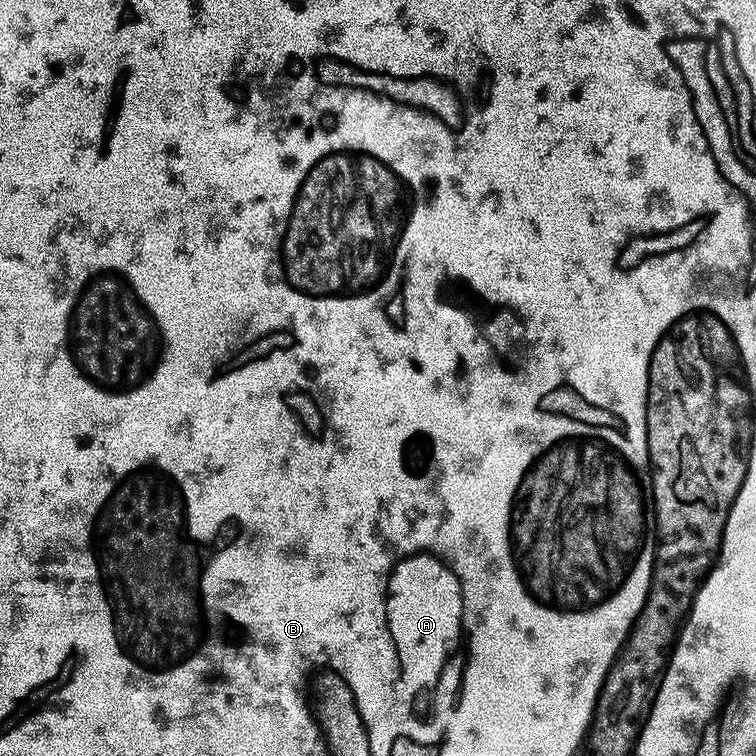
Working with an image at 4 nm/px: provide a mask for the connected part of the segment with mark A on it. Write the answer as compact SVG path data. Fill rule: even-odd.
M407 556L394 566L388 579L388 629L398 654L400 680L409 693L427 693L436 687L448 659L462 640L462 586L439 556Z

